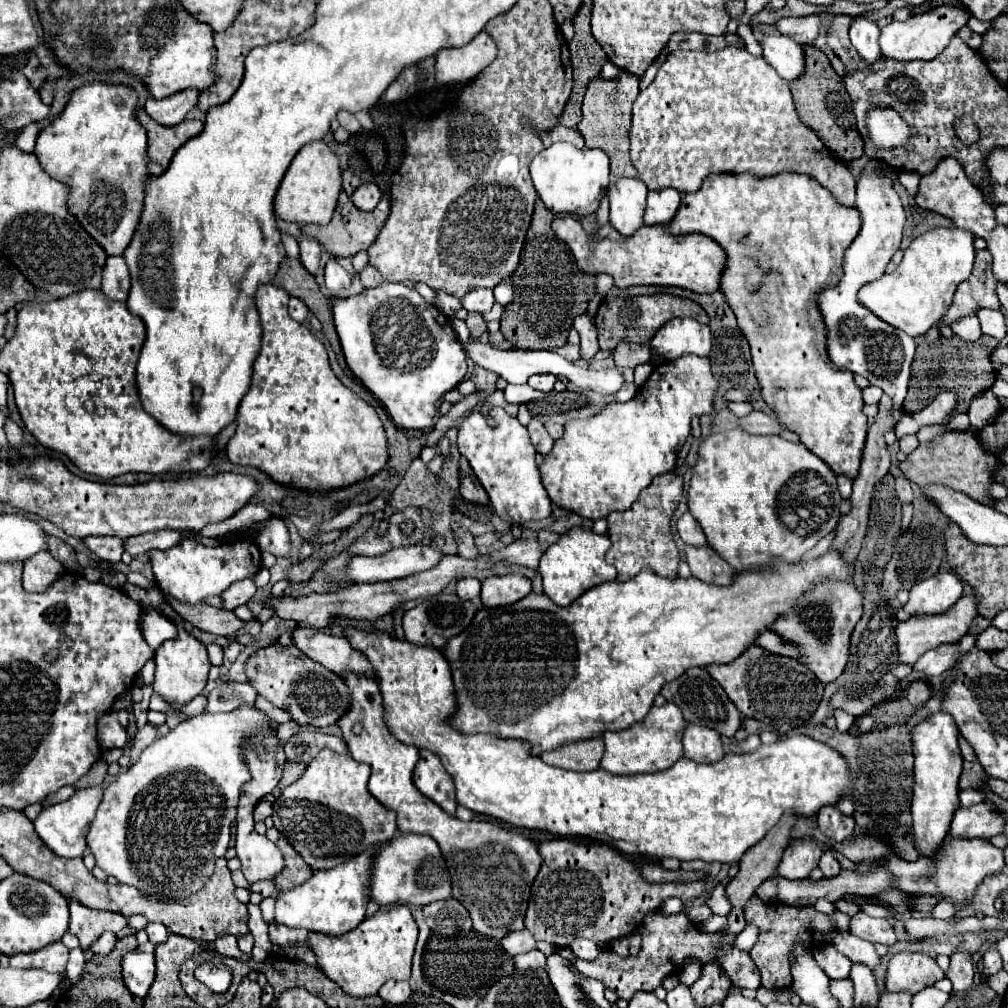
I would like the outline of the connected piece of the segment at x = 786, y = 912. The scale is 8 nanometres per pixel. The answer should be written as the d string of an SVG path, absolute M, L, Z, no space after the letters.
M756 895L746 903L744 909L744 917L746 923L756 925L760 935L756 945L752 947L750 955L756 961L756 967L760 969L762 975L762 985L766 989L782 989L788 987L792 983L790 977L790 949L796 941L810 941L810 947L818 945L820 941L824 941L830 933L832 927L838 929L840 933L848 933L848 915L836 911L834 917L828 917L824 913L818 913L814 907L790 907L790 905L782 905L782 903L764 903L760 901Z

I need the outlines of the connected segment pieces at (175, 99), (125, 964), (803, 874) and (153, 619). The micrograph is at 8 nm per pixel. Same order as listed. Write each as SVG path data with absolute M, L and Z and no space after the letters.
M186 89L186 91L174 93L164 99L148 97L144 109L156 123L172 127L172 125L178 125L180 121L184 121L186 113L196 107L196 99L198 99L198 91Z
M126 953L126 957L122 959L122 975L130 993L134 993L136 997L146 997L156 975L154 953Z
M792 839L782 855L782 861L778 865L778 873L784 879L798 881L808 879L810 871L818 865L818 859L822 855L822 845L818 841L810 839Z
M144 607L142 609L140 629L142 629L142 635L144 635L146 643L152 649L158 649L164 641L176 637L174 623L168 617L164 617L160 611L152 609L152 607Z

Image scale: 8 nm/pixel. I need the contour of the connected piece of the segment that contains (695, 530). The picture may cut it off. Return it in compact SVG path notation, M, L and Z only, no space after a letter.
M684 513L678 519L678 533L686 545L694 545L694 547L706 545L706 535L704 535L702 527L698 525L698 521L690 513Z

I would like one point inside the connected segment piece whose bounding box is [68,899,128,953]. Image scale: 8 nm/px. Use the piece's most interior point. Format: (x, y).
(87, 924)

